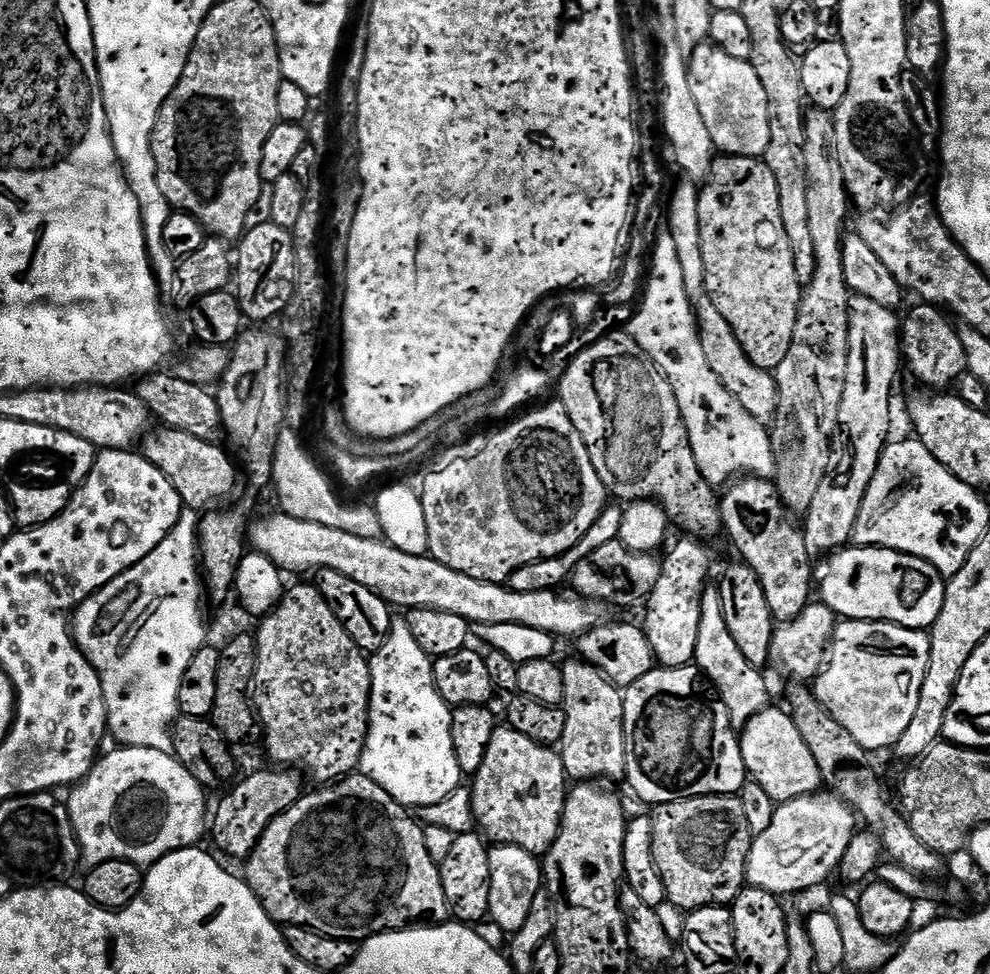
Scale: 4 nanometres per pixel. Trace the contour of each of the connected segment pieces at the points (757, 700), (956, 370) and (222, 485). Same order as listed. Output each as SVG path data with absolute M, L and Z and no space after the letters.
M708 586L704 589L702 598L702 622L698 626L698 646L696 647L695 667L717 688L718 698L728 707L728 716L732 719L732 727L740 730L751 722L763 708L769 707L768 684L764 681L765 673L759 668L752 668L750 662L742 655L742 650L734 646L734 638L726 627L726 614L722 614L722 598L720 597L719 587Z
M927 302L917 303L917 308L912 308L902 320L902 360L908 368L925 384L928 390L948 390L955 385L956 381L964 375L968 363L966 354L962 346L962 338L957 325L952 325L953 321L937 305Z
M161 427L159 431L160 433L157 436L149 434L144 437L142 455L154 466L158 466L158 470L162 470L162 474L166 474L166 478L170 478L170 486L174 486L174 490L178 490L181 505L197 514L203 514L215 509L217 506L223 505L225 503L223 500L236 488L236 472L238 476L238 468L234 463L233 457L231 455L228 457L219 448L221 446L219 443L203 440L202 438L194 438L194 434L182 434L182 430L166 427Z

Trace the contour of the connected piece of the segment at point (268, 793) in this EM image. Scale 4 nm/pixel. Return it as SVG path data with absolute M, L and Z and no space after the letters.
M272 770L276 772L252 772L245 780L237 779L235 783L227 789L228 792L220 800L220 805L216 808L216 813L210 816L210 836L216 843L217 853L225 852L228 856L240 856L247 858L258 846L266 826L278 818L294 802L298 802L300 797L305 795L306 787L300 779L301 773L296 770Z

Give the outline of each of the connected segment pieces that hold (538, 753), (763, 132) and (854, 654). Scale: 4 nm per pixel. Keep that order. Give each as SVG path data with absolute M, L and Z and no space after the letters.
M507 726L497 727L473 780L470 787L474 818L485 841L518 846L537 858L552 849L566 799L564 763L555 747L534 742Z
M705 42L688 56L688 77L694 102L698 102L706 130L710 130L713 149L730 156L763 157L766 146L770 146L770 114L766 90L762 90L752 63L730 58L715 44Z
M844 620L836 625L836 632L832 635L832 646L828 659L824 671L814 681L814 691L818 702L831 714L834 722L838 722L838 726L842 726L842 730L848 731L850 738L854 738L854 742L858 742L858 746L865 748L869 754L876 754L876 752L882 751L883 748L895 749L896 743L902 738L902 734L906 734L906 726L910 726L910 722L914 722L914 710L918 710L918 694L922 690L922 682L926 678L926 670L929 666L930 635L927 631L919 628L903 628L900 624L885 624L870 620Z

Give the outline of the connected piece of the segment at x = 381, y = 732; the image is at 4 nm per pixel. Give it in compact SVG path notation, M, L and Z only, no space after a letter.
M404 618L393 619L392 632L370 660L372 693L368 707L368 737L359 771L378 782L378 786L382 786L382 790L386 790L390 798L409 810L434 806L442 802L442 798L454 794L454 790L462 784L462 773L454 754L454 738L450 738L452 709L442 698L442 694L438 694L432 662L433 657L426 655L422 646L418 646L408 621Z

